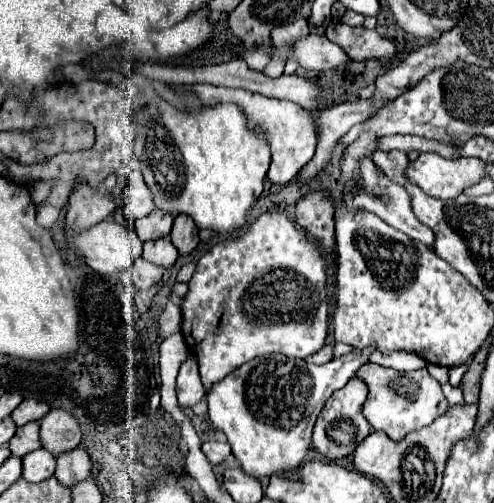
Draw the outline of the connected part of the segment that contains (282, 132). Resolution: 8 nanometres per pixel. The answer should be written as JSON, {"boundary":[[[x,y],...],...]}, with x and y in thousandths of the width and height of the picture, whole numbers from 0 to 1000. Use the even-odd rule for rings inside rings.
{"boundary":[[[393,169],[389,173],[413,205],[478,205],[494,217],[494,225],[510,237],[514,249],[526,249],[530,256],[543,260],[543,280],[551,292],[551,324],[543,336],[538,356],[551,368],[583,368],[603,340],[636,312],[640,300],[640,264],[636,264],[636,245],[632,245],[632,225],[615,221],[611,213],[599,213],[595,205],[583,201],[559,201],[543,197],[494,177],[453,177],[453,173],[429,173],[429,169]],[[413,185],[425,185],[425,193],[413,193]]]}

